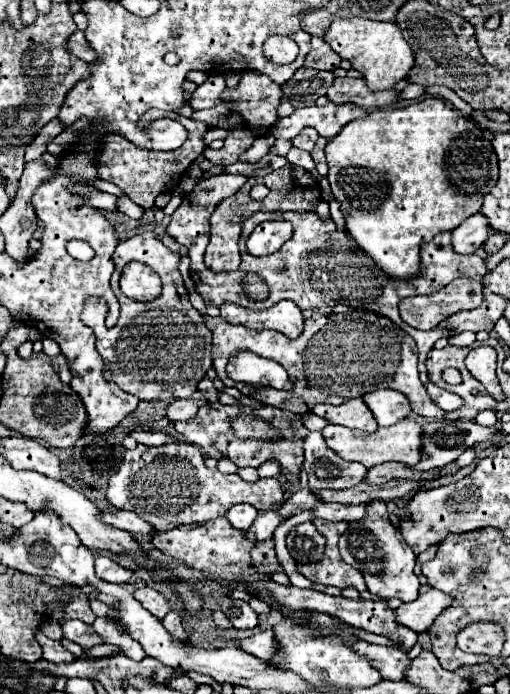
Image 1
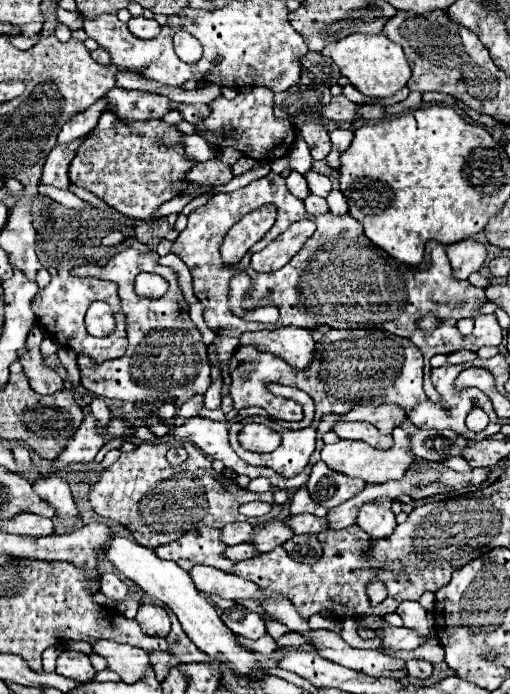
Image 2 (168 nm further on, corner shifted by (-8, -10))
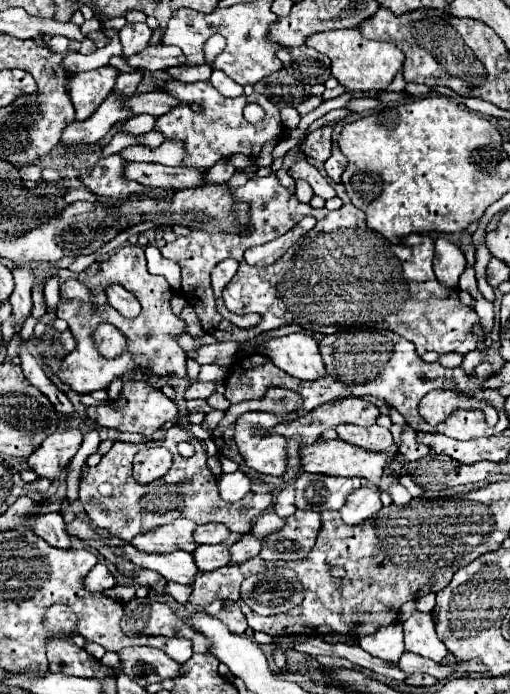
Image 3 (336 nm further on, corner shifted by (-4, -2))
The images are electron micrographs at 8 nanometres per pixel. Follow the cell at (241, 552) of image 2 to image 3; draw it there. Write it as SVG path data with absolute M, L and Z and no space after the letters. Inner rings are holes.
M202 544L192 554L196 558L196 566L200 566L202 572L216 570L230 562L230 552L226 544Z

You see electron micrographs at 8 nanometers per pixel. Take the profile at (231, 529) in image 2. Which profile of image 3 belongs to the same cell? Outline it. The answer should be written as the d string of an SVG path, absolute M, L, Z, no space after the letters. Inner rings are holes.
M216 522L198 526L198 528L196 528L196 534L194 534L196 542L200 542L200 544L222 544L222 542L226 542L230 536L232 536L232 532L228 530L228 526L216 524Z

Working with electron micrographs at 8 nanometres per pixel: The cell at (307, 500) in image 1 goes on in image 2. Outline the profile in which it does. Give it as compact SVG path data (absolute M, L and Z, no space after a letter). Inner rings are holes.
M272 520L268 522L262 530L258 530L254 536L252 536L252 544L256 546L256 550L260 554L266 554L270 550L274 550L276 546L284 544L286 540L292 538L292 532L288 526L284 526L282 520Z

